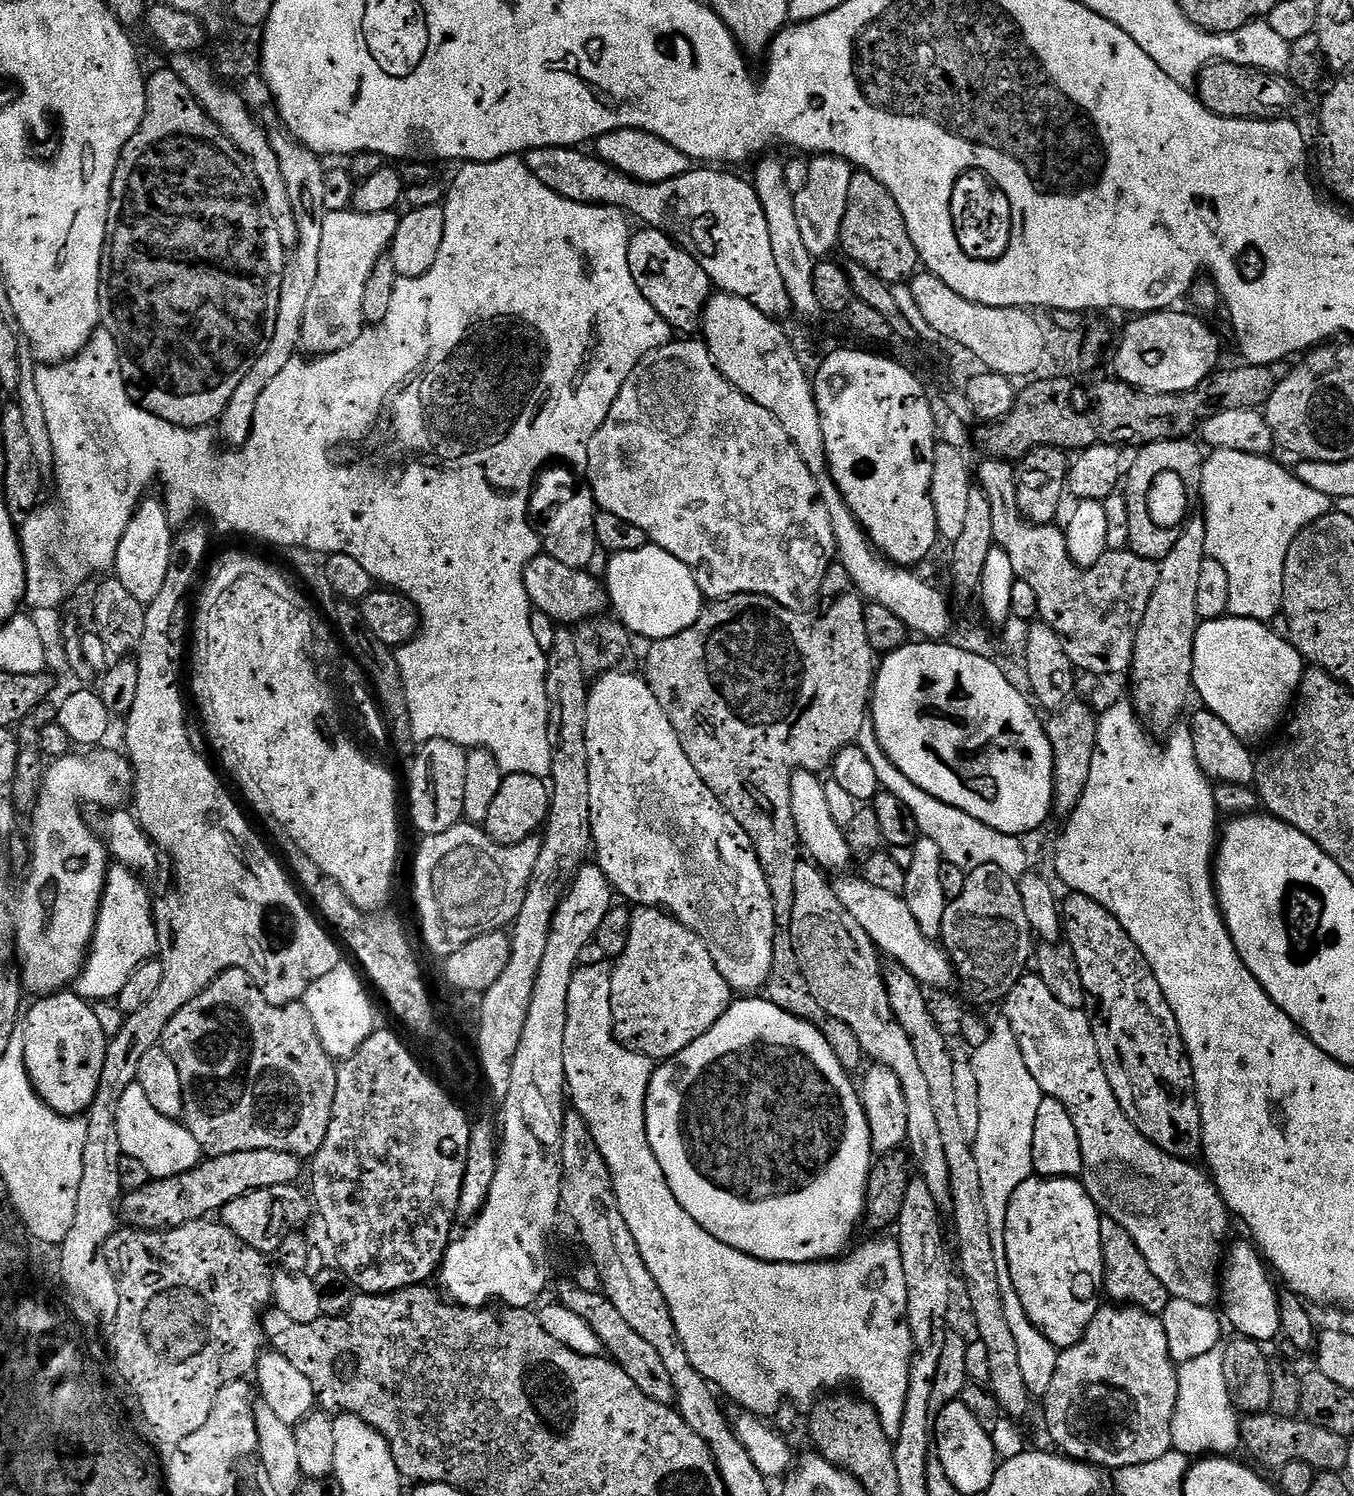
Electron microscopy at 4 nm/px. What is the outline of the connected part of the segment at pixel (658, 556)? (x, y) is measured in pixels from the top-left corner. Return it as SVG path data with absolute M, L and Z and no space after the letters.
M649 546L642 550L630 550L629 552L617 552L607 561L606 591L610 601L610 608L625 625L630 633L637 637L645 636L648 642L670 638L698 622L700 612L706 606L706 598L700 593L698 582L694 582L694 574L686 562L678 562L674 554L666 550Z

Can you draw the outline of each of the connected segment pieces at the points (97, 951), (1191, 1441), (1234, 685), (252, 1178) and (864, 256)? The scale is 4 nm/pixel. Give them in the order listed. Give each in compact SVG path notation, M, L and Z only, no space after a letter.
M113 863L108 870L108 881L100 903L98 922L84 969L76 978L74 991L89 1002L112 1002L119 997L122 986L130 982L130 974L139 964L153 959L158 952L156 920L152 917L152 900L141 877L131 868Z
M1220 1348L1210 1350L1210 1354L1202 1354L1202 1358L1194 1358L1190 1362L1179 1365L1178 1368L1178 1406L1172 1419L1172 1447L1183 1456L1189 1458L1204 1458L1211 1454L1216 1458L1224 1458L1235 1448L1241 1447L1240 1422L1238 1409L1233 1404L1226 1390L1226 1374L1222 1370L1223 1351Z
M1223 615L1219 620L1205 620L1199 625L1194 638L1192 686L1195 695L1207 711L1218 714L1234 734L1245 742L1259 736L1268 736L1281 727L1284 711L1289 711L1294 697L1300 691L1300 679L1306 671L1306 661L1291 640L1280 636L1267 623L1248 620L1245 616Z
M242 1150L238 1154L209 1156L186 1174L152 1180L141 1189L127 1193L122 1200L122 1220L125 1225L146 1232L181 1228L191 1220L202 1220L209 1214L219 1213L220 1209L234 1202L234 1198L245 1196L247 1192L266 1190L266 1186L296 1184L300 1164L301 1157L278 1150Z
M856 170L850 178L850 198L846 202L846 218L842 218L839 247L842 252L844 248L849 261L870 270L889 286L917 275L920 255L910 238L910 230L906 230L902 210L898 210L898 202L894 202L890 190L868 172Z

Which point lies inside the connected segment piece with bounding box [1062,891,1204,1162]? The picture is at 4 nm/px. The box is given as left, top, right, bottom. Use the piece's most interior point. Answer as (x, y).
(1139, 1040)

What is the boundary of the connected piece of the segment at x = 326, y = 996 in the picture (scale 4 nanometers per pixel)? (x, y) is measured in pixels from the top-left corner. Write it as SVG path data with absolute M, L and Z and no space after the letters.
M342 962L330 970L326 978L318 978L318 982L311 984L304 995L302 1003L310 1018L314 1018L314 1030L318 1030L318 1038L326 1054L337 1062L343 1062L354 1055L362 1042L366 1042L366 1038L377 1031L376 1012L364 988L366 984L361 973L351 963Z

